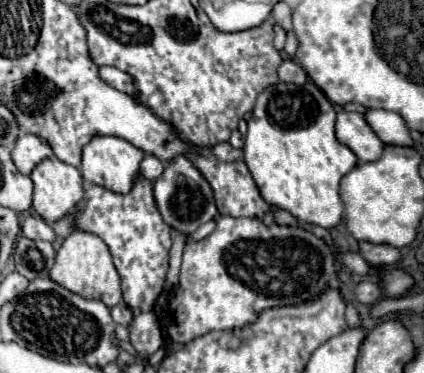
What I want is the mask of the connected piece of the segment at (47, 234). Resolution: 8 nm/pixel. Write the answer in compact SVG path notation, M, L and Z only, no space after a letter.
M28 215L24 219L22 233L28 239L42 239L42 241L54 241L56 239L54 229L42 217L36 217L36 215Z

